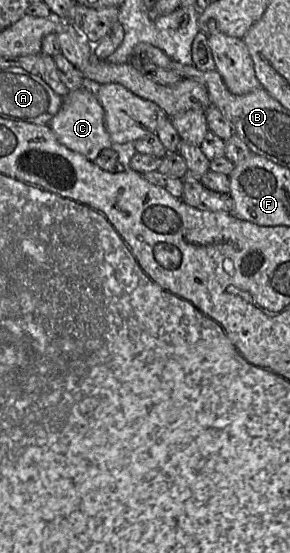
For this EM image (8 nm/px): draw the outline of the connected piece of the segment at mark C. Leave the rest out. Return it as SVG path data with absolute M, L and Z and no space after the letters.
M86 84L68 92L49 125L62 145L90 161L94 161L103 149L111 148L113 144L105 126L104 110L95 95L94 85Z

